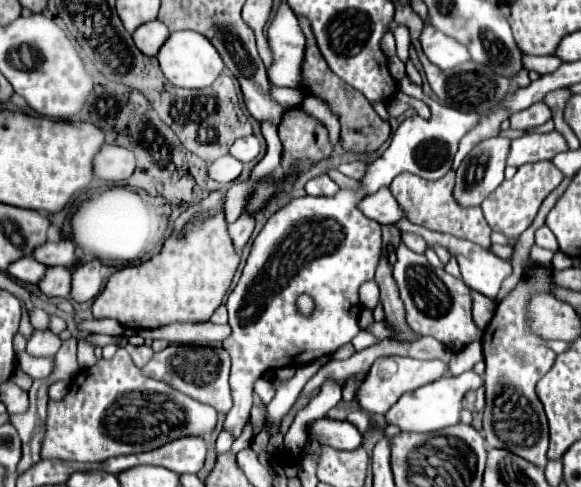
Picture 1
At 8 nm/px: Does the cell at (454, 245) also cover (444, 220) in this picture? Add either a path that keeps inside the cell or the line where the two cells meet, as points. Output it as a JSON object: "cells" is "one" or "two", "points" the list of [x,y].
{"cells":"two","points":[[406,219],[425,229],[449,234],[462,240],[472,241],[485,249],[490,249]]}

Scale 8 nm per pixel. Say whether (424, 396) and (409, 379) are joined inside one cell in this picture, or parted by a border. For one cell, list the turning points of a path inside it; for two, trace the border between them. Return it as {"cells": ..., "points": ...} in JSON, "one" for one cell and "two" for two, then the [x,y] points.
{"cells":"two","points":[[395,405],[405,393],[415,391],[415,389],[419,389],[423,385],[428,385],[433,383],[433,381],[437,381],[437,379],[444,378]]}

